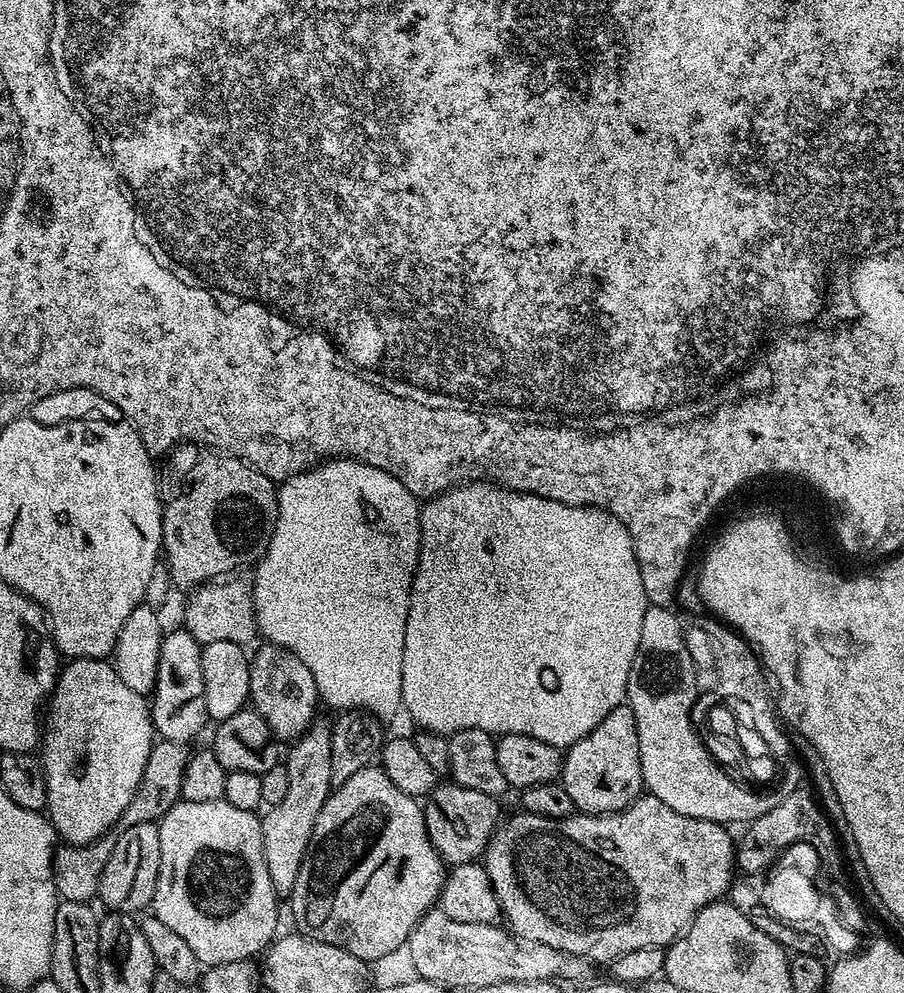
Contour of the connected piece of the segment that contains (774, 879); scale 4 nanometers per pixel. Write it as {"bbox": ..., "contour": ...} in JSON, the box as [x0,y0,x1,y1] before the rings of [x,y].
{"bbox":[760,842,862,957],"contour":[[[807,842],[790,845],[780,853],[763,877],[760,908],[790,929],[813,937],[819,943],[821,940],[830,951],[836,952],[837,957],[850,956],[860,951],[862,940],[859,940],[858,932],[846,923],[835,897],[816,885],[820,868],[822,857],[813,845]]]}

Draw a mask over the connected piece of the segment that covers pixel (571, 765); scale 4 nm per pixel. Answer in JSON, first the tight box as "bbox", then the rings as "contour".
{"bbox":[559,703,645,814],"contour":[[[627,703],[619,704],[586,738],[574,742],[563,753],[562,767],[559,779],[564,785],[566,794],[574,802],[577,810],[584,814],[599,814],[602,812],[621,812],[628,808],[645,791],[644,779],[642,778],[642,762],[638,754],[638,726],[634,722],[634,710]]]}

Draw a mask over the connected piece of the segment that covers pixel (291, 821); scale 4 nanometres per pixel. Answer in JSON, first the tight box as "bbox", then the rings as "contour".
{"bbox":[260,722,333,898],"contour":[[[314,722],[297,740],[291,741],[289,748],[292,749],[286,752],[290,790],[286,790],[286,798],[282,798],[282,802],[271,805],[265,811],[268,813],[263,813],[260,822],[266,870],[270,870],[270,882],[280,898],[291,897],[294,882],[298,878],[298,866],[302,866],[314,822],[326,802],[328,793],[333,789],[330,774],[331,732],[327,723],[324,725]]]}

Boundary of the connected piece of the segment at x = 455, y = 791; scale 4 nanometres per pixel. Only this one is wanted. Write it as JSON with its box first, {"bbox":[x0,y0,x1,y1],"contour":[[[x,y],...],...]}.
{"bbox":[423,782,502,865],"contour":[[[451,782],[437,783],[423,801],[426,834],[438,850],[445,865],[470,864],[479,861],[484,854],[484,847],[496,832],[496,825],[502,819],[501,801],[490,794],[478,790],[466,790],[466,786]]]}

